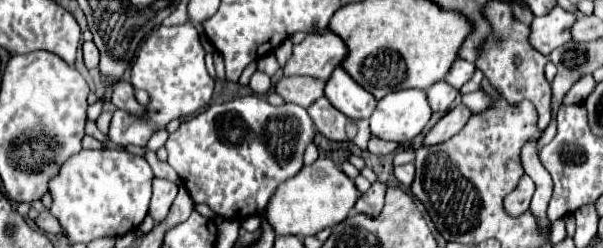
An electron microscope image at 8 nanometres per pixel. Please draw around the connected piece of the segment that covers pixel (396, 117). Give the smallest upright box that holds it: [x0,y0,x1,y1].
[370,89,432,143]

